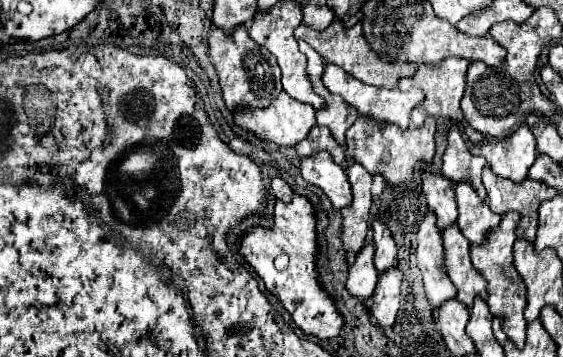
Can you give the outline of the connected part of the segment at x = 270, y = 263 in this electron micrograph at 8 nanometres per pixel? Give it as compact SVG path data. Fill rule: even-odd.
M273 178L271 180L271 188L275 194L275 210L273 210L273 224L269 228L265 226L251 226L245 230L245 234L241 234L239 238L239 252L241 256L251 264L251 268L261 276L261 280L265 282L265 288L279 298L279 302L283 304L283 308L293 316L295 324L307 334L307 336L315 336L319 340L327 340L333 338L341 332L343 328L343 318L341 314L335 310L333 300L321 290L319 282L317 282L317 274L315 274L315 254L317 254L317 242L315 242L315 216L313 216L313 206L307 198L297 196L283 178Z

